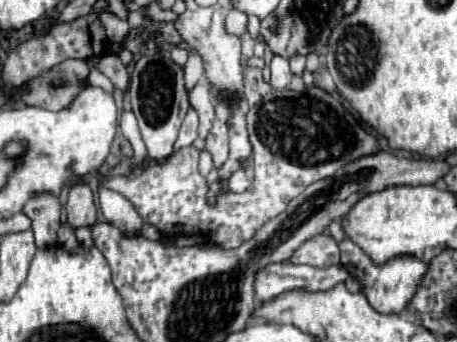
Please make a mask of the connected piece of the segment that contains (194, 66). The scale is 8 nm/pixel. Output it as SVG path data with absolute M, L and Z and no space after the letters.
M190 52L190 58L184 66L184 80L186 80L186 90L190 92L202 78L204 74L204 68L200 64L200 56L196 56L196 52Z

